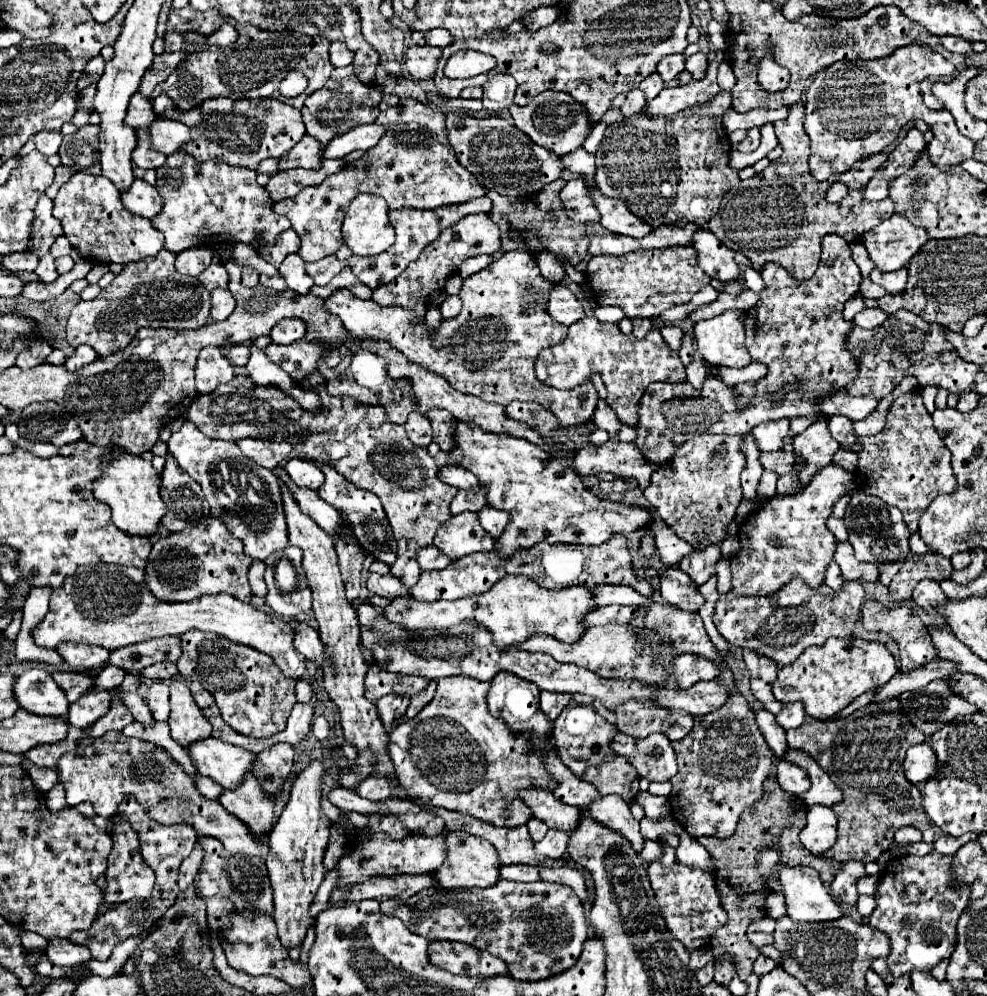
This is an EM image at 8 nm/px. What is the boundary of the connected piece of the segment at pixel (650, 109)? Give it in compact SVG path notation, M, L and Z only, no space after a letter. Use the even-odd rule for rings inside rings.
M717 50L709 62L709 70L703 80L699 80L699 82L691 80L687 86L663 88L657 98L647 100L645 113L649 116L671 116L671 114L677 114L679 110L697 106L697 104L713 98L713 94L717 94L721 90L717 84L717 70L719 70L721 62L725 62L725 52Z

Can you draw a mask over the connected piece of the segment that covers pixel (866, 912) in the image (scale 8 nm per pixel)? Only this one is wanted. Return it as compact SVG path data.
M859 896L857 910L861 912L861 916L871 916L873 908L875 908L875 898L873 896Z

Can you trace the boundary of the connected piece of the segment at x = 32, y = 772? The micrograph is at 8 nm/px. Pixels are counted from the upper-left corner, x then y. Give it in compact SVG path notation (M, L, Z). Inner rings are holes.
M23 758L23 768L29 772L29 776L33 778L33 784L39 788L39 790L43 790L43 792L49 792L57 782L59 782L59 778L57 778L57 774L53 772L53 770L47 770L47 768L39 768L39 766L35 766L33 762L29 762L27 758Z

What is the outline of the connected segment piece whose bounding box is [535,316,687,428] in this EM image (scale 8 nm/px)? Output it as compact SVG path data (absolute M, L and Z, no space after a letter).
M587 316L579 324L575 322L569 326L569 334L561 344L541 350L535 362L535 374L539 382L561 390L573 390L585 384L593 374L599 374L609 390L609 406L619 416L621 424L631 428L639 422L639 400L649 384L687 382L679 354L665 344L659 330L651 330L643 340L637 340L633 334L625 336L617 324L601 324L595 316Z

